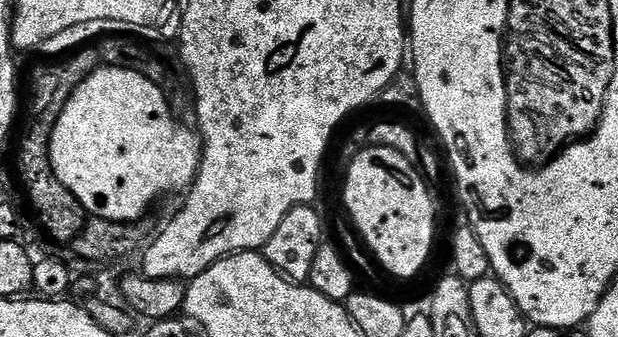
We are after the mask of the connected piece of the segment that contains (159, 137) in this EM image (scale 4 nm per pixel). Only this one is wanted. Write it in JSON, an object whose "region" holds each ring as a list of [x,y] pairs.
{"region":[[[101,65],[96,68],[93,75],[82,81],[82,85],[78,85],[78,89],[74,89],[70,101],[66,101],[66,105],[54,125],[54,133],[50,137],[50,161],[58,181],[62,181],[62,185],[66,185],[66,189],[70,189],[70,193],[74,193],[74,197],[82,204],[89,216],[102,218],[107,224],[135,223],[135,221],[145,218],[144,214],[151,209],[155,199],[160,199],[163,195],[170,194],[171,191],[184,193],[191,188],[192,181],[196,178],[196,171],[200,168],[202,140],[193,128],[191,131],[190,128],[183,127],[178,120],[172,119],[172,107],[168,104],[167,97],[164,96],[164,89],[161,84],[148,80],[140,69],[131,71],[128,67]]]}

